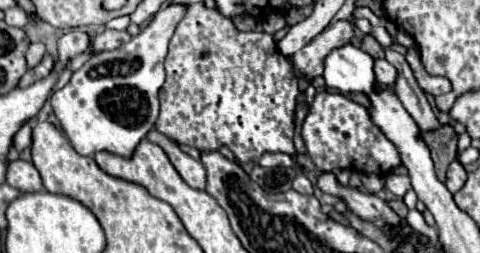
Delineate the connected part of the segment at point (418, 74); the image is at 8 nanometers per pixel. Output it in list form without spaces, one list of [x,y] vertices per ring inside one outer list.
[[[409,45],[407,47],[405,59],[407,59],[407,63],[409,63],[409,67],[411,67],[411,71],[413,71],[417,83],[419,83],[419,87],[425,93],[429,93],[429,95],[435,97],[435,95],[441,95],[441,93],[449,93],[451,91],[451,83],[449,83],[447,77],[435,77],[435,75],[429,75],[425,71],[425,67],[419,61],[419,55],[417,55],[415,45]]]

